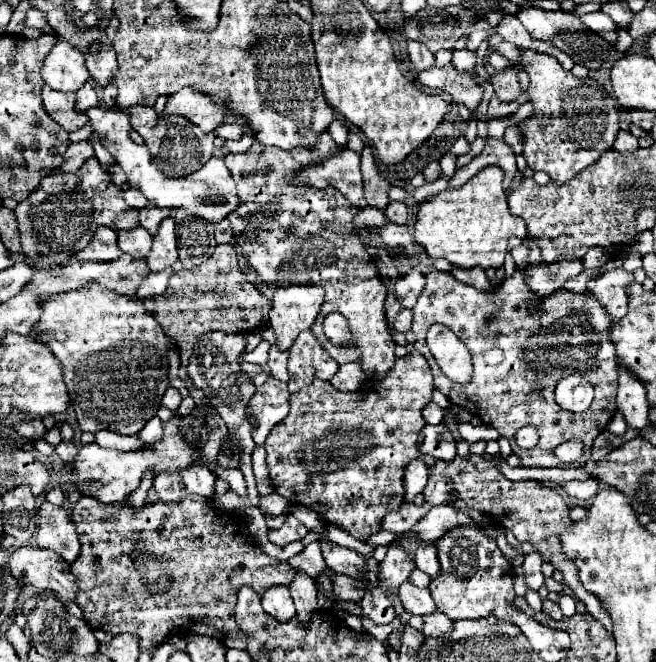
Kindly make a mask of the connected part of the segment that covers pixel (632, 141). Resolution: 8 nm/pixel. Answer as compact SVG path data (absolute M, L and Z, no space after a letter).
M620 130L618 132L618 138L614 142L614 150L620 150L620 152L634 152L638 150L638 138L634 138L630 132L626 130Z

